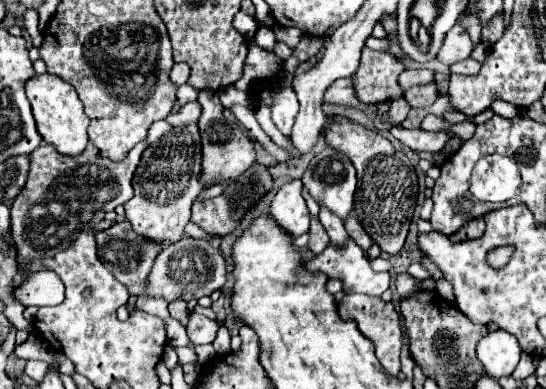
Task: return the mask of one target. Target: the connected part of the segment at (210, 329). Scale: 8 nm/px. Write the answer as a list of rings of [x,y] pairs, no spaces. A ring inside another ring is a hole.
[[[190,313],[188,323],[186,323],[186,333],[192,345],[202,345],[202,343],[212,343],[216,337],[220,323],[212,321],[200,313]]]

